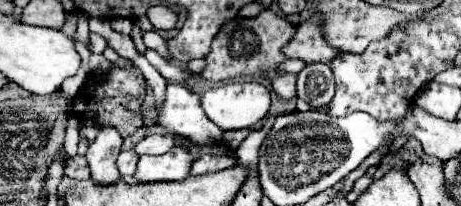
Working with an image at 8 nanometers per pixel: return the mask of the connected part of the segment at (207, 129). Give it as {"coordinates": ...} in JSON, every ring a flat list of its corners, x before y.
{"coordinates":[[169,84,169,86,167,86,167,100,165,100,165,104,163,104,161,110,155,110,155,114,147,112,145,104,139,104,137,100,129,100,129,108,131,108,133,112,145,114,147,118,151,118,151,122,153,122,153,116,155,116,155,124,157,124,157,126,161,126,161,128,167,130,167,132,185,136,185,138,189,138,191,142,199,144,199,146,213,146,215,142,221,144,221,140,223,140,223,132,221,132,219,128,215,128,215,124,207,118,207,114,205,114,203,108,199,106,199,94,191,92,187,86]]}

